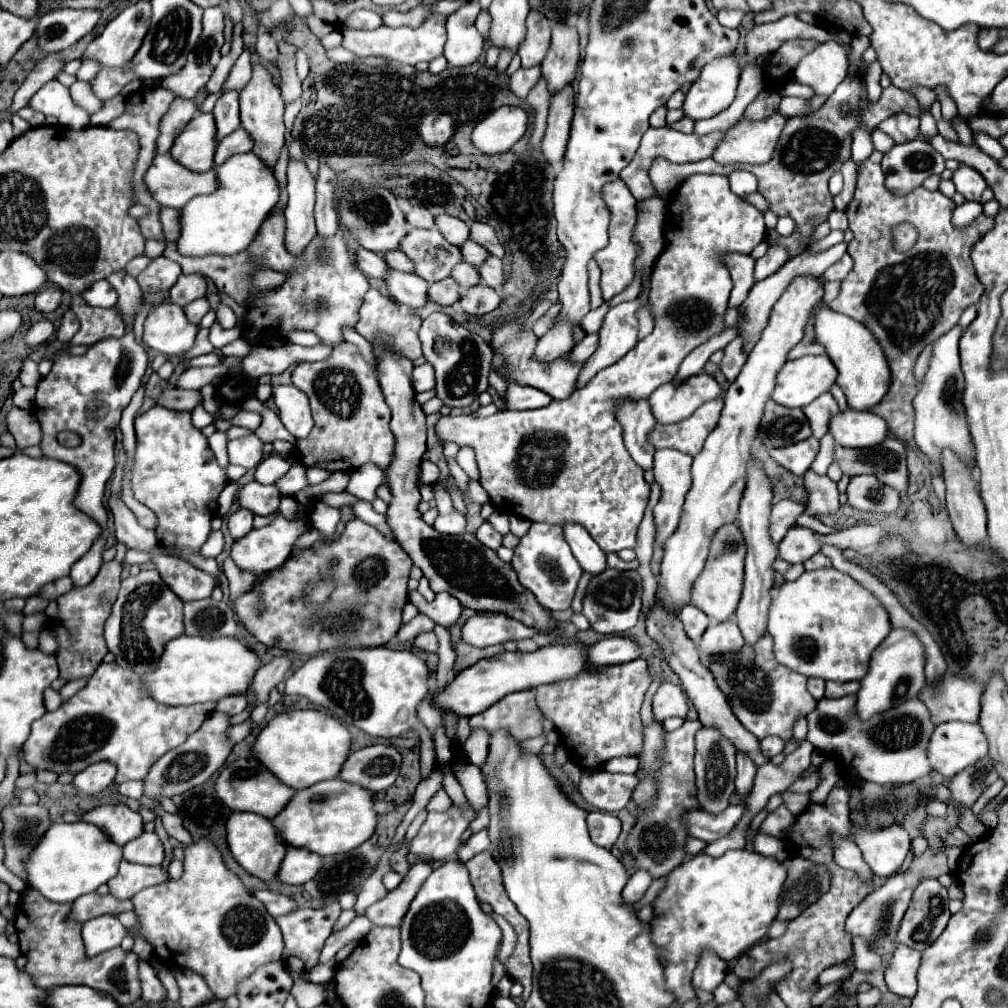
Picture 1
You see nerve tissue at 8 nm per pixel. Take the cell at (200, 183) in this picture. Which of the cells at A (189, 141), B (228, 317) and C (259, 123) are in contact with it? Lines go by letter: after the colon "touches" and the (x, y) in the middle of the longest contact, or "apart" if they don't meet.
A: touches (185, 167)
B: apart
C: apart

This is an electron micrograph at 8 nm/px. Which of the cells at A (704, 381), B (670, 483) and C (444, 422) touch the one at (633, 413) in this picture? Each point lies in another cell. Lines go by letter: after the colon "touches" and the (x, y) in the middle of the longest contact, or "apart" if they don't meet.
A: touches (651, 410)
B: touches (653, 459)
C: touches (622, 429)

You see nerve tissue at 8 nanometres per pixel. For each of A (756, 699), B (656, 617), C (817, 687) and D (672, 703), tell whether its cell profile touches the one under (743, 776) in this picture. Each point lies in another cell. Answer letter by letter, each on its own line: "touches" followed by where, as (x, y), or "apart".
A: apart
B: touches (749, 756)
C: apart
D: apart

